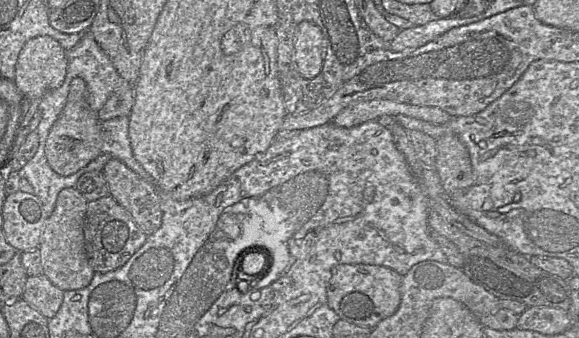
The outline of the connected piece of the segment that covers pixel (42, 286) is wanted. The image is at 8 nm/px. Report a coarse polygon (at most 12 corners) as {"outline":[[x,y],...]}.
{"outline":[[44,274],[28,276],[23,298],[47,319],[64,291]]}

